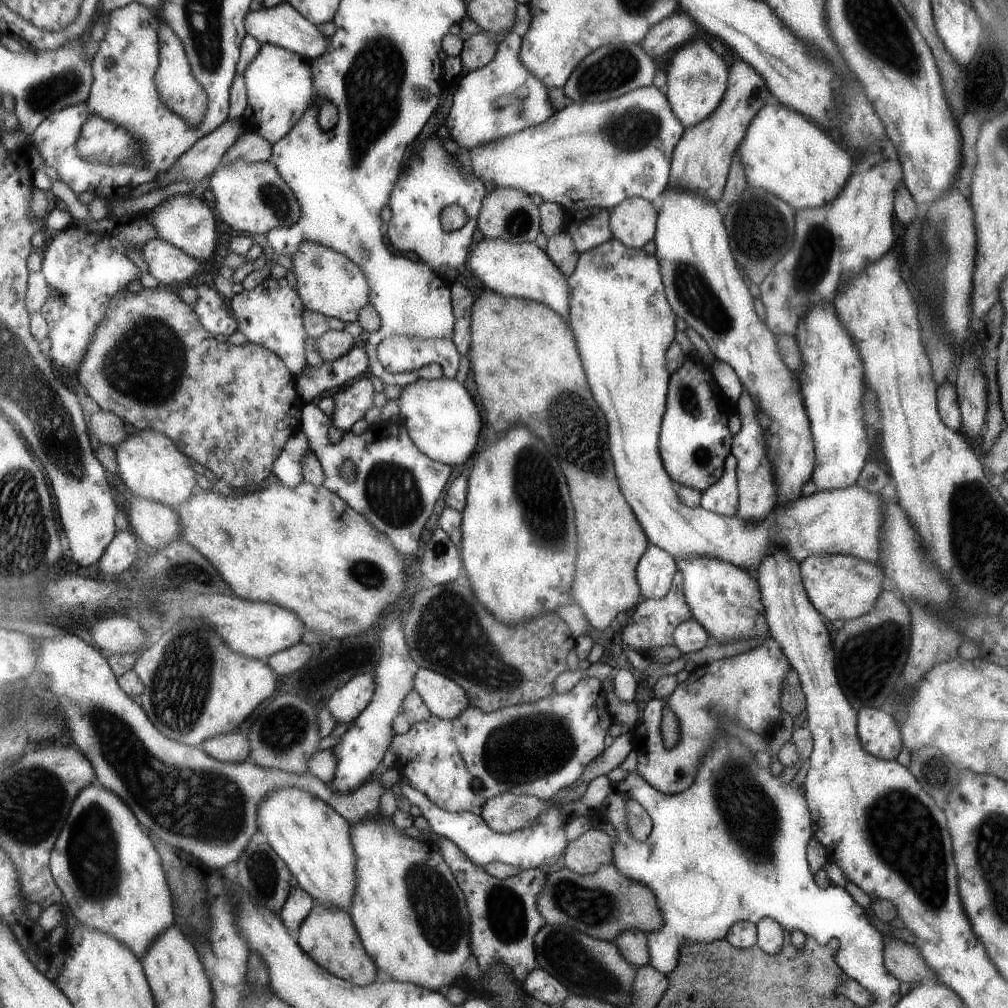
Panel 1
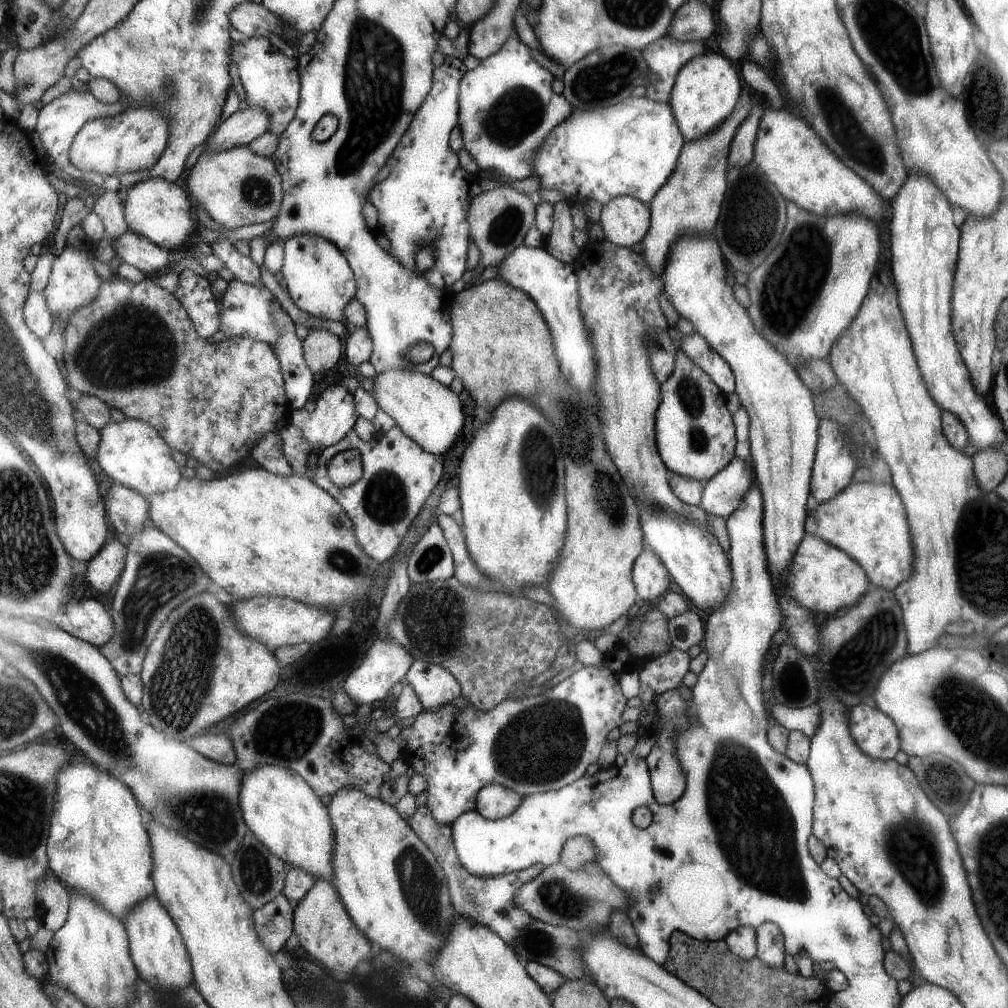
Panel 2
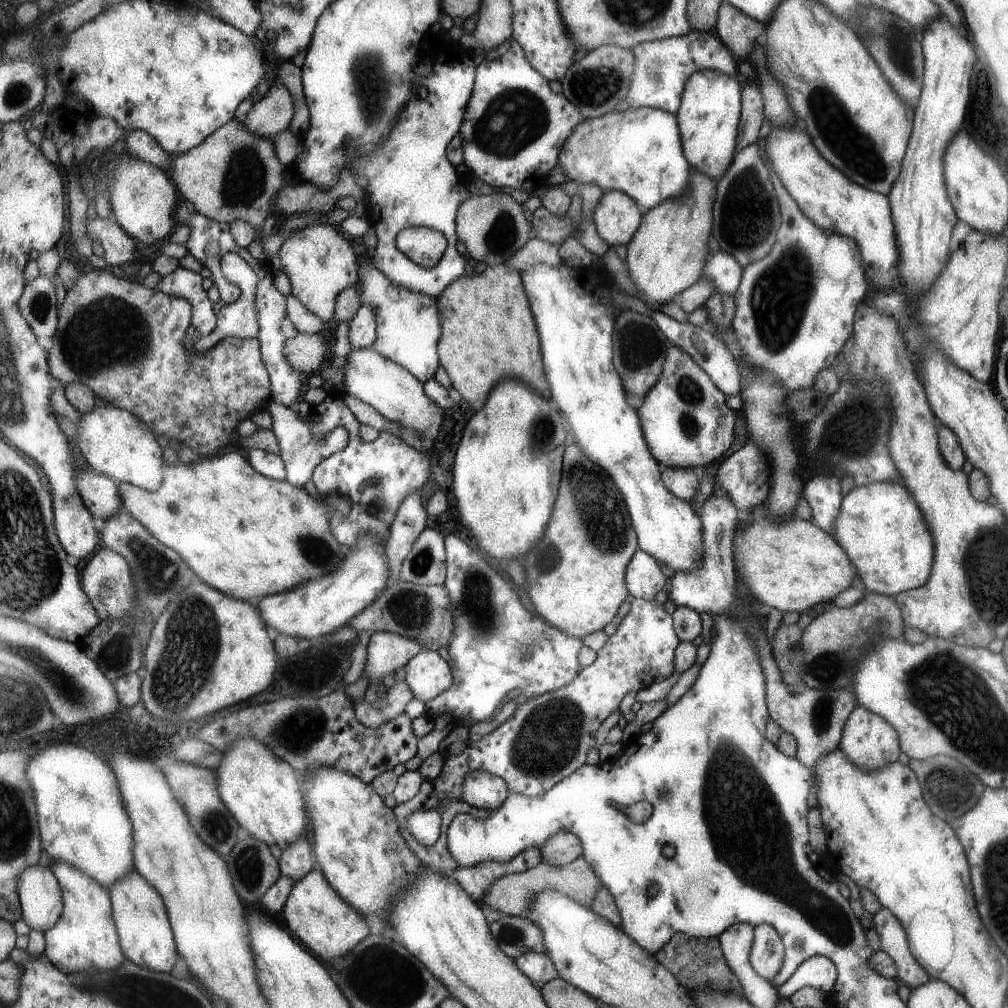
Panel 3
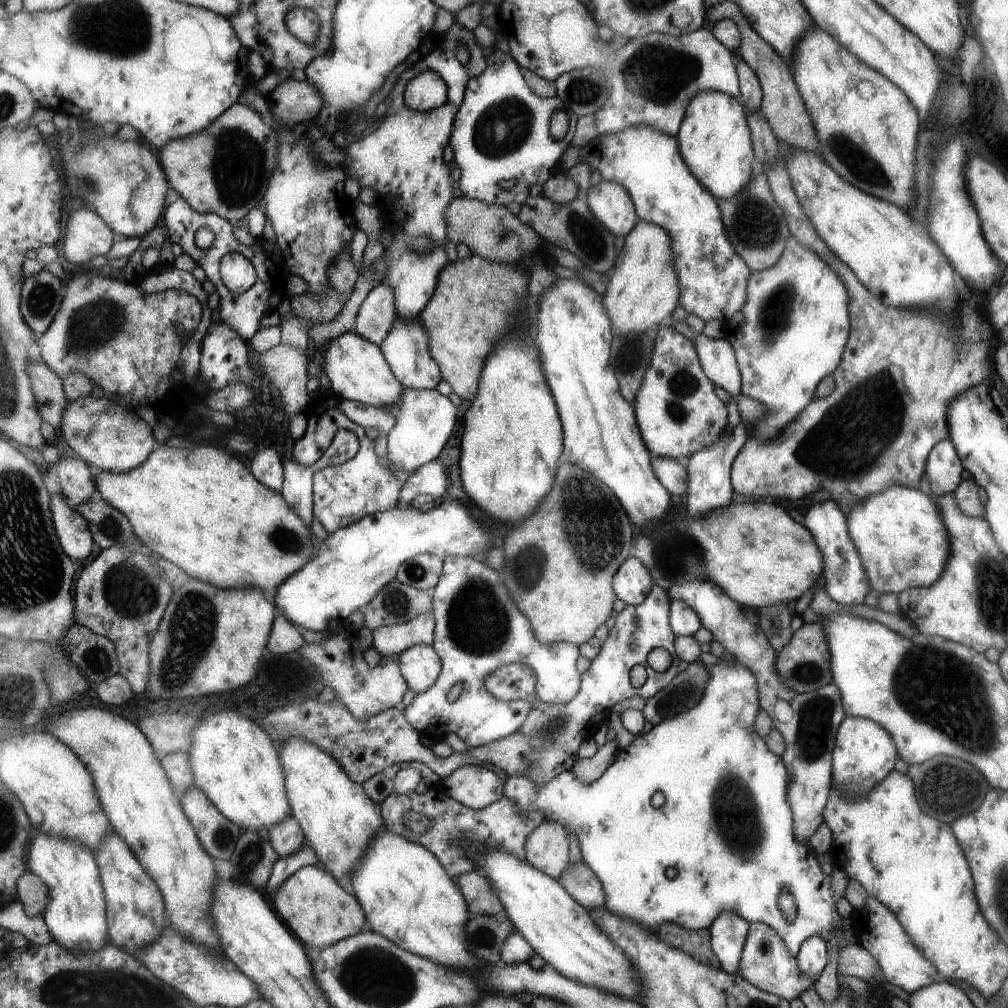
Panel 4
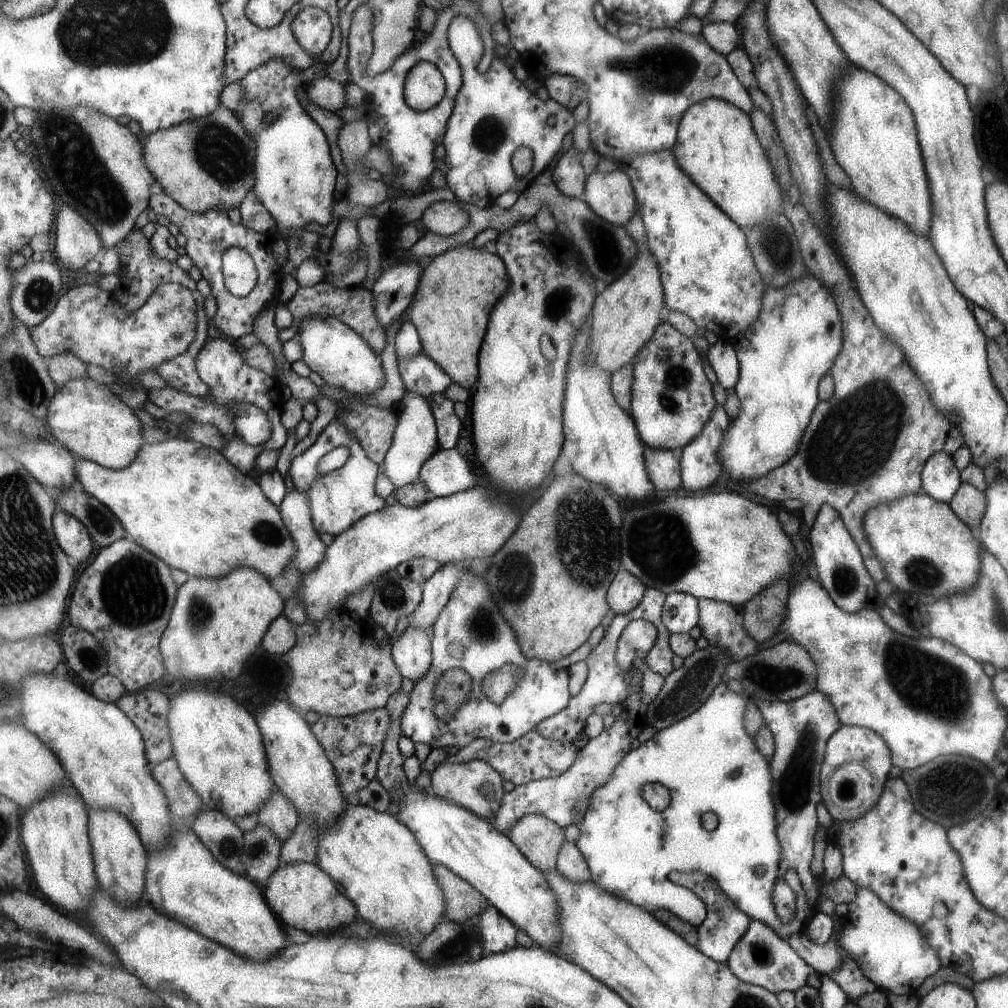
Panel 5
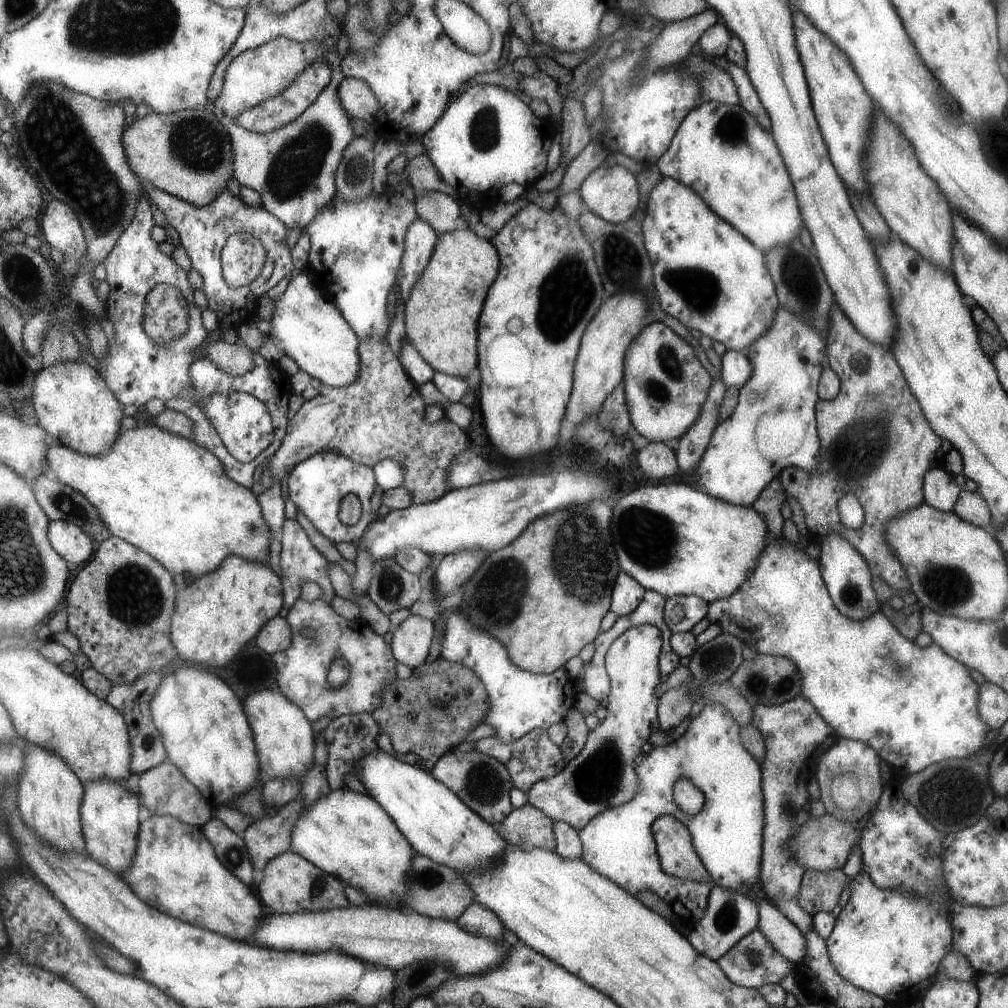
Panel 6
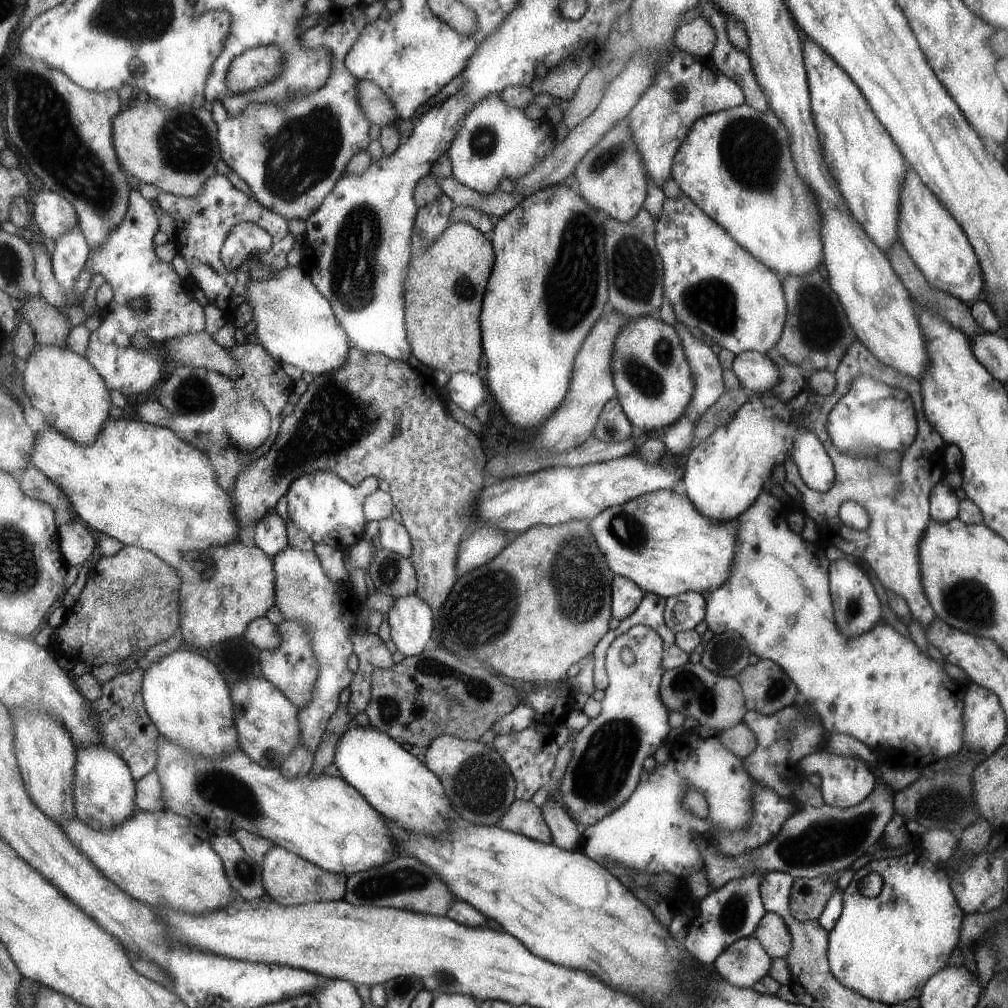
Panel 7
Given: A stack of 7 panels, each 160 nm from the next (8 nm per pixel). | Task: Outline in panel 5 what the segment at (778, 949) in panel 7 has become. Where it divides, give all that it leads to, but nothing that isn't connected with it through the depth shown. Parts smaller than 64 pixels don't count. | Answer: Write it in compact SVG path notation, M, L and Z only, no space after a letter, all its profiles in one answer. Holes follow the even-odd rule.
M803 932L790 934L787 938L791 948L817 973L828 974L840 966L839 947L830 938L824 945L812 943Z

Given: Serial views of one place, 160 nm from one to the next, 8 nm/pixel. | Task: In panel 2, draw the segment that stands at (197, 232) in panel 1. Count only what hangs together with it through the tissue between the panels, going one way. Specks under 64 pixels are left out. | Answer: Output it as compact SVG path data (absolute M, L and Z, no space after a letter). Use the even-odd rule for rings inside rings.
M162 178L141 181L126 194L124 211L129 226L133 232L150 238L167 250L181 248L189 240L189 236L196 232L191 200L187 193L175 182Z

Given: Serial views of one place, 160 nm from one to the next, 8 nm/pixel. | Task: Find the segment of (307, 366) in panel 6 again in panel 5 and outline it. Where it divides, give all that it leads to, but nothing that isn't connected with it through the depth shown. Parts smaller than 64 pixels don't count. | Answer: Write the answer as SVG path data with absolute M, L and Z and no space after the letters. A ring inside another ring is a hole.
M309 317L296 323L304 346L302 359L328 384L345 389L354 395L370 395L383 388L385 370L376 350L353 328L337 317Z

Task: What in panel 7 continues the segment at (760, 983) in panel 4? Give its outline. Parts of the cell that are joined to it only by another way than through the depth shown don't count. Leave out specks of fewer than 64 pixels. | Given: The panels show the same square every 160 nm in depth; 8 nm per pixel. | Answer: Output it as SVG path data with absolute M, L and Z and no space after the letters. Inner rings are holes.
M753 934L740 938L715 958L715 970L722 979L739 988L752 988L769 974L773 960Z

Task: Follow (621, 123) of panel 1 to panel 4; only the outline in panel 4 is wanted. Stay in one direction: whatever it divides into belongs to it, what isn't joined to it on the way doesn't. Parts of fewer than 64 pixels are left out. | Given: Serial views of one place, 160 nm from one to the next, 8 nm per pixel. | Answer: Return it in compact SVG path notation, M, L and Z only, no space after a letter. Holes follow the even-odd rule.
M633 125L618 133L597 136L586 148L579 150L579 155L579 160L584 160L591 171L598 170L603 180L621 183L630 192L641 221L662 226L668 232L674 256L674 271L678 274L678 287L681 291L678 304L685 312L698 316L704 322L715 319L723 324L741 312L747 298L746 286L751 270L743 264L743 258L733 252L729 240L725 238L719 200L690 173L678 149L675 135L662 133L651 125Z

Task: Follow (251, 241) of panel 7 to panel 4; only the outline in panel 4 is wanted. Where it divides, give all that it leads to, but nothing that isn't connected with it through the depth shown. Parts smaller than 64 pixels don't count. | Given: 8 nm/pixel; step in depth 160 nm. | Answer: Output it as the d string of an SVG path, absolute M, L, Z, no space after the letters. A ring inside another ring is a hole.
M237 251L227 253L223 257L222 277L236 295L247 292L259 281L255 265L243 253Z

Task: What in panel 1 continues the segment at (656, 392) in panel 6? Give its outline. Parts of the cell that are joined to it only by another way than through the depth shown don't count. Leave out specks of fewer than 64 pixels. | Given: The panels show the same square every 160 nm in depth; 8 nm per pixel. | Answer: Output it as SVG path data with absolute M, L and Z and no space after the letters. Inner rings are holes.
M690 354L675 372L670 373L665 416L662 417L661 432L658 434L658 449L666 473L673 483L701 494L722 477L725 460L730 456L728 418L735 413L736 405L723 396L710 368L703 364L700 356Z

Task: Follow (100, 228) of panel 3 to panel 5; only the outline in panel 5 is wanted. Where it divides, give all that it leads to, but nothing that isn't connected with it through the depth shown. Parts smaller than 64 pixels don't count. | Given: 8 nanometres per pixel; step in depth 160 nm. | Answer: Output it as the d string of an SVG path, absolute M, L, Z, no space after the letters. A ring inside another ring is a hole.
M63 206L61 212L57 211L53 234L58 260L71 270L83 268L104 252L99 231L73 207Z

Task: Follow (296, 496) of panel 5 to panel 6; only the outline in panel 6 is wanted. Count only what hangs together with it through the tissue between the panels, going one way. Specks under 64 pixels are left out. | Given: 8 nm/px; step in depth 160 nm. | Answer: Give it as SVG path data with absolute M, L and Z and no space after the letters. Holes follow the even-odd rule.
M286 520L279 539L282 542L282 550L279 556L281 558L281 578L284 585L284 606L291 608L295 605L295 602L301 596L302 584L307 581L317 583L323 591L320 599L330 604L332 598L336 596L336 591L331 578L329 578L329 560L313 546L305 528L297 520Z

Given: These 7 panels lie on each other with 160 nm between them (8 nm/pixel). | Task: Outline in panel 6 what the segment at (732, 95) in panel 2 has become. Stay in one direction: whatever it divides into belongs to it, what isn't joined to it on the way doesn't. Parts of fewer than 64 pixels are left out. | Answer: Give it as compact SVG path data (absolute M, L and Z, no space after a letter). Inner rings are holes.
M704 102L703 104L696 105L694 109L687 114L686 118L683 118L681 125L674 134L673 140L670 142L669 149L658 159L656 165L662 177L673 178L677 180L677 182L681 182L683 186L689 186L691 191L694 191L714 214L717 214L721 219L725 219L730 226L733 226L743 238L749 239L766 257L766 251L769 250L769 248L779 246L779 244L785 244L785 242L789 242L789 240L795 238L795 236L798 238L798 233L803 226L802 216L799 211L797 196L794 194L793 182L783 163L781 152L779 152L771 132L767 133L763 131L761 126L757 123L757 120L755 120L751 114L748 114L739 104L725 105L717 102Z

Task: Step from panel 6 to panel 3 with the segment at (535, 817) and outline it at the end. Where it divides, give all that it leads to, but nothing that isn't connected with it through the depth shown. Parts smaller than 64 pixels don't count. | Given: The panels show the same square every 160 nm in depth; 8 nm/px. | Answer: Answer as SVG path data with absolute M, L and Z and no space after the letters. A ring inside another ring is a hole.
M561 831L541 848L544 862L556 867L570 865L580 856L584 856L584 844L579 835Z

